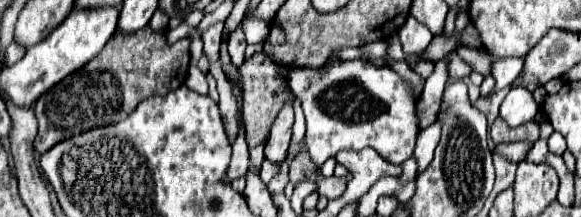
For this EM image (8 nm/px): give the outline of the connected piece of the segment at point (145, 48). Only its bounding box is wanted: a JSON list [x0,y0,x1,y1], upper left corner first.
[34,26,188,154]

